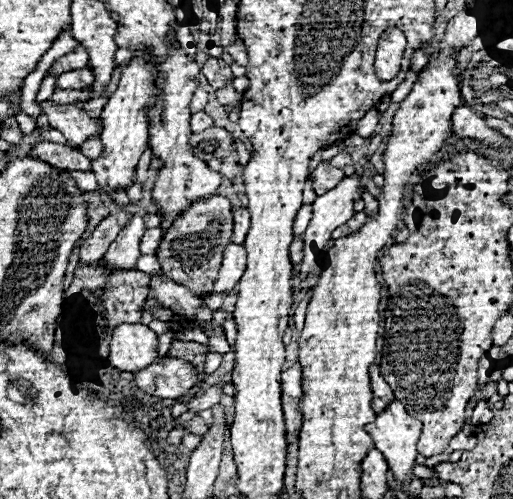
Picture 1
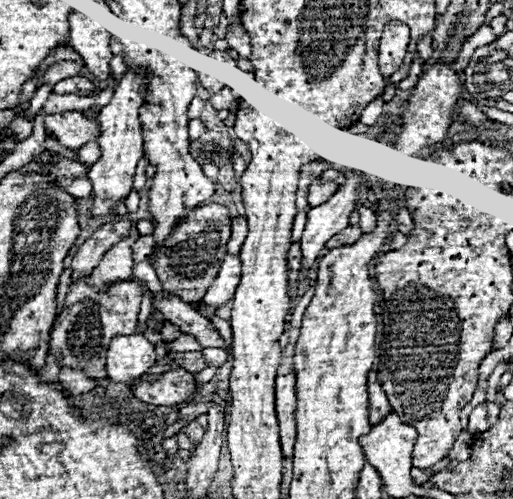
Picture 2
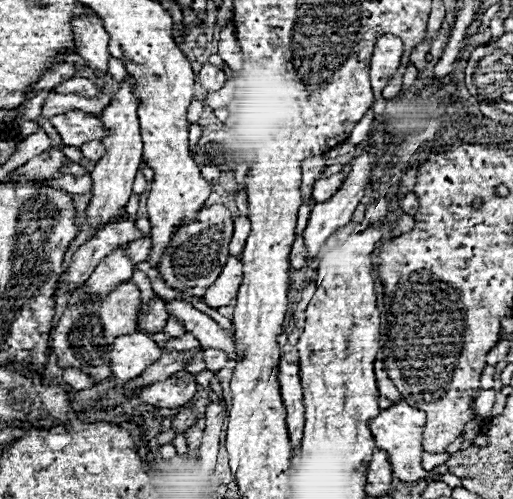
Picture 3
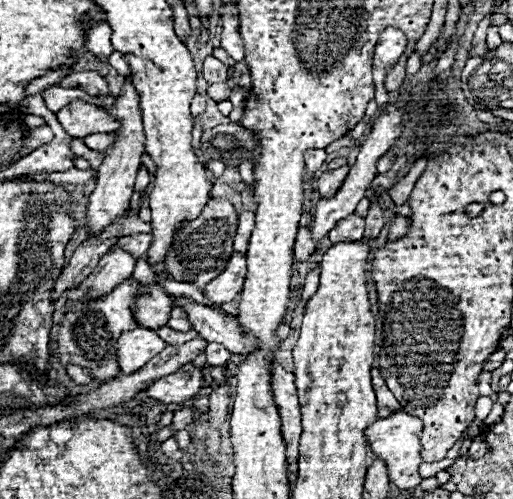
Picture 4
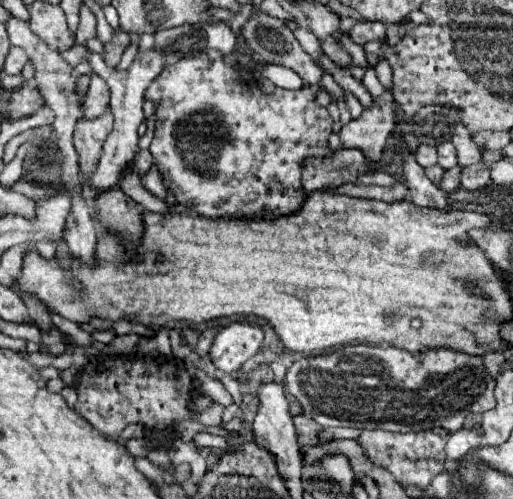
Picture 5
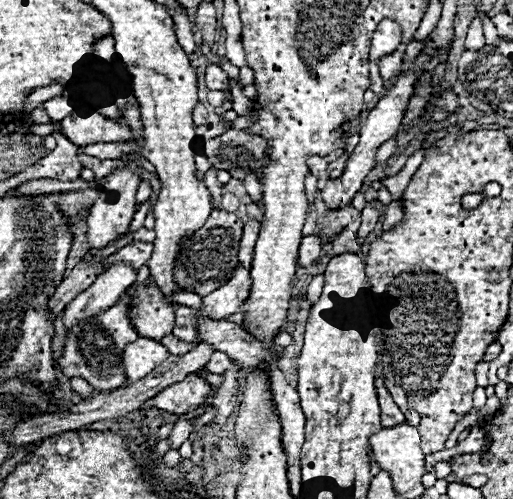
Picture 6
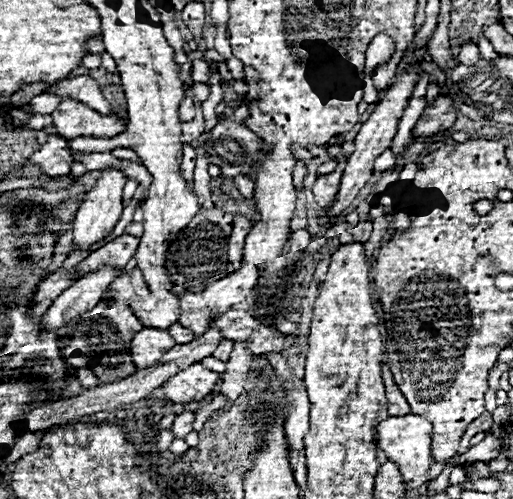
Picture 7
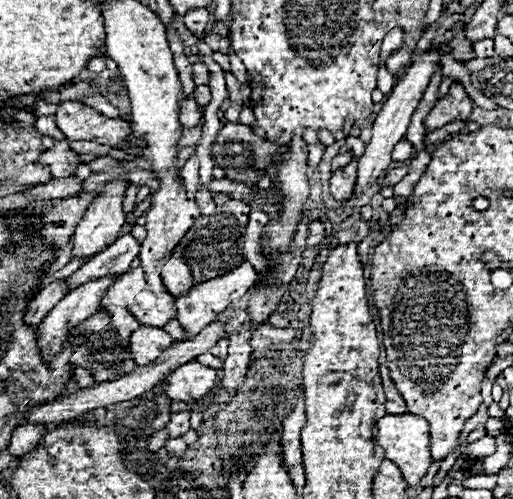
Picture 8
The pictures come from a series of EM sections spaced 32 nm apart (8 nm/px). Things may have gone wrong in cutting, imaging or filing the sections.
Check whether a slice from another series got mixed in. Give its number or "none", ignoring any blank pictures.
5

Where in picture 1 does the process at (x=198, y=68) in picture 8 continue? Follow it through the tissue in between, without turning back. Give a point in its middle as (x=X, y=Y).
(x=218, y=74)

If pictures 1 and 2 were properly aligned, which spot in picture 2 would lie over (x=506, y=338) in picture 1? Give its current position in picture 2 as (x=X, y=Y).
(x=505, y=340)

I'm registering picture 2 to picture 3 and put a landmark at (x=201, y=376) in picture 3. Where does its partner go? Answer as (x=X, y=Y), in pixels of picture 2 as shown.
(x=200, y=376)

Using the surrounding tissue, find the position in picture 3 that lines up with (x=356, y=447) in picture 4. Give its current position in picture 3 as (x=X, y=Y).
(x=359, y=440)

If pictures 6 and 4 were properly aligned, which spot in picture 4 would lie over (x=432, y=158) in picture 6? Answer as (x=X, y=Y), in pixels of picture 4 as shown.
(x=435, y=167)

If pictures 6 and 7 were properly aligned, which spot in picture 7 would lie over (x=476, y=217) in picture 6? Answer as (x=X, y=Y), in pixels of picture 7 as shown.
(x=488, y=223)

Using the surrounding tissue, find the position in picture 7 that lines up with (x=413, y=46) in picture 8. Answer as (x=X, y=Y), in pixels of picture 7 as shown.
(x=398, y=56)

